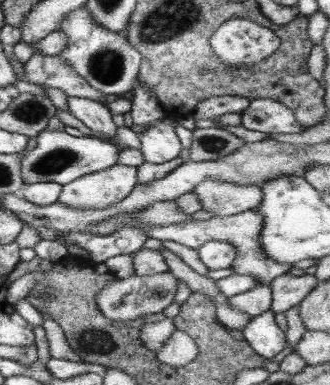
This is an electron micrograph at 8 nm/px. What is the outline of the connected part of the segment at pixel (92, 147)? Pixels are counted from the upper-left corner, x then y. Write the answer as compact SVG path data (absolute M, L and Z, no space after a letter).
M43 130L36 137L33 149L24 149L20 172L25 184L55 182L65 185L88 173L95 173L117 164L118 146L98 137L75 137L67 130Z

